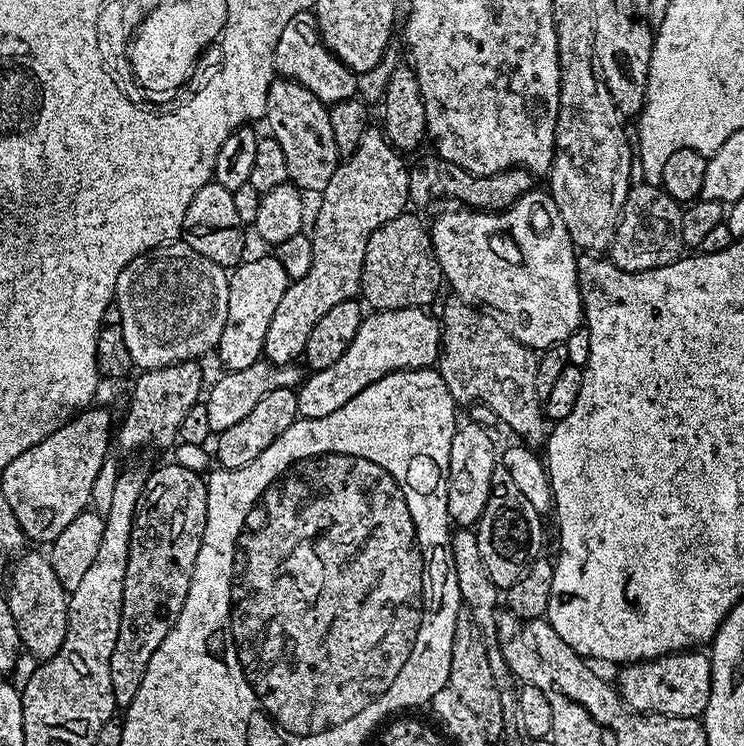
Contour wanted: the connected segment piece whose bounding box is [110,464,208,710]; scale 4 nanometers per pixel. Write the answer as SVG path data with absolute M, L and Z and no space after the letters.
M164 464L148 472L140 506L132 519L130 558L126 562L126 582L122 594L122 618L118 638L114 642L114 654L110 654L110 690L114 690L117 709L127 709L128 704L134 702L134 694L138 694L138 686L142 686L142 678L146 678L146 666L150 666L154 650L162 646L162 638L170 634L174 622L178 622L178 614L182 614L206 530L207 505L208 486L205 477L200 477L194 469L184 464Z

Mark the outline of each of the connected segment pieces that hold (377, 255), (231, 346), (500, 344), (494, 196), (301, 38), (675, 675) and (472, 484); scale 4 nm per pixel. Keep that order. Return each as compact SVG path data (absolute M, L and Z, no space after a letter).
M405 210L398 218L390 218L390 222L378 226L378 230L370 234L370 242L366 242L366 258L362 266L359 295L369 309L385 312L399 308L424 308L439 294L440 284L442 288L440 264L436 261L432 249L429 225L423 224L415 214L417 215L415 211Z
M274 254L256 256L253 260L245 259L231 269L228 278L228 321L222 329L222 338L214 349L215 355L220 355L221 369L230 372L246 370L246 366L254 366L254 362L262 359L266 330L270 330L270 318L274 318L274 310L278 310L278 302L282 302L282 294L286 294L289 283L286 270Z
M451 299L445 302L444 313L438 316L442 329L438 371L442 382L446 382L446 390L450 390L457 405L471 406L479 402L490 406L497 421L513 428L527 447L543 449L550 424L534 386L538 375L537 353L518 342L495 315L465 300Z
M435 154L411 161L408 177L410 178L408 198L413 205L417 204L415 205L417 209L428 208L439 200L452 200L448 202L475 208L478 212L499 212L500 209L518 202L520 196L533 191L538 184L537 177L533 176L528 168L505 168L489 176L473 176L472 173L462 170L462 166L454 166L454 162L443 160L441 156Z
M311 11L302 14L294 14L290 22L282 30L278 38L278 46L274 50L274 69L281 77L294 80L314 98L318 98L323 104L329 106L351 100L357 95L357 73L351 72L338 57L324 45L324 39L320 37L316 29L316 18Z
M685 650L683 652L672 652L668 656L659 656L657 660L640 660L637 664L623 665L619 672L620 684L618 683L618 691L620 698L631 711L657 712L663 716L677 716L678 718L703 717L712 686L712 666L707 651Z
M471 422L459 425L450 442L450 470L448 471L448 519L456 526L475 526L480 523L482 510L486 510L486 502L490 498L490 478L498 466L498 448L492 441L493 433L487 428Z

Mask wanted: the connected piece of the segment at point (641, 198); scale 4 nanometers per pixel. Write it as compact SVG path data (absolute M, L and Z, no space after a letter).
M640 182L629 188L616 233L612 239L610 249L612 263L627 272L645 272L679 260L685 251L682 242L683 213L681 201L670 198L670 194L666 194L659 184Z

